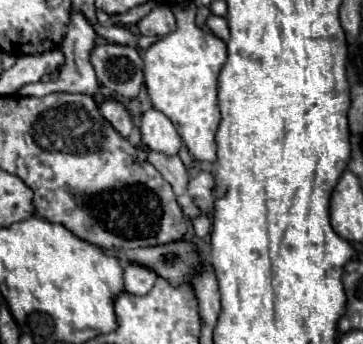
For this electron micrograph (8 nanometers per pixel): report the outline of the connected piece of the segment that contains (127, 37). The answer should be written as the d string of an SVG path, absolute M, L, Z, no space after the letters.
M96 24L96 32L98 32L100 36L104 36L106 40L116 42L116 44L134 44L134 42L136 42L136 36L134 36L128 28L120 28L120 26L104 28L104 26Z

